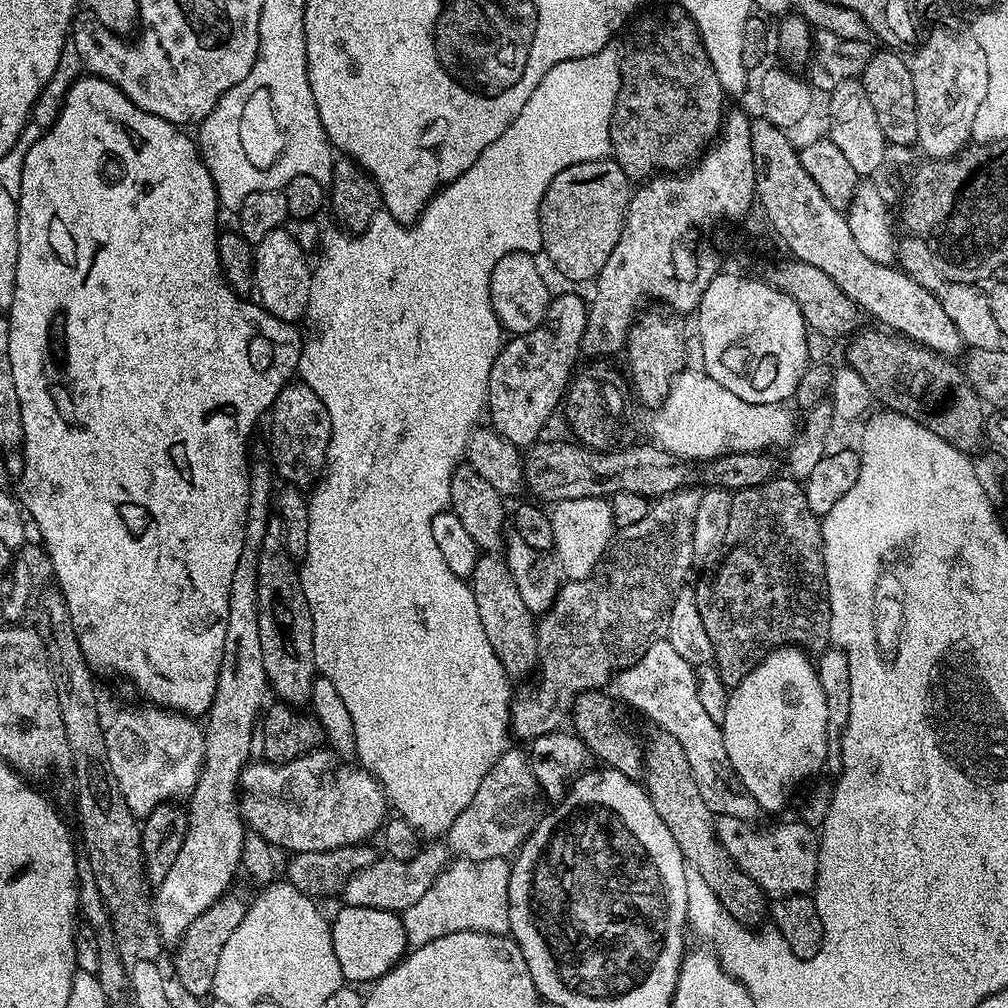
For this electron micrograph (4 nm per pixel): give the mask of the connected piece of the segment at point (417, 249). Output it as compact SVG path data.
M616 42L607 44L602 50L598 50L598 54L590 54L586 58L563 60L553 66L552 69L544 75L542 82L538 82L538 90L534 90L534 94L530 94L530 102L526 102L526 106L522 106L522 114L518 114L518 118L514 118L514 122L500 135L498 142L490 142L490 146L486 146L486 150L482 150L482 154L474 162L474 166L470 166L470 170L466 170L454 182L443 185L440 191L432 197L428 205L424 207L424 212L416 223L410 225L399 224L389 212L381 210L376 213L376 217L374 217L363 230L357 231L355 234L349 234L347 231L344 231L345 233L332 232L328 236L327 233L327 235L323 237L322 247L318 252L320 261L318 261L317 264L315 261L314 267L311 269L312 281L310 282L309 304L306 316L308 320L312 319L312 324L316 327L316 333L313 334L312 340L310 336L310 339L304 345L304 349L300 351L298 376L303 383L310 386L310 390L314 390L314 394L318 394L318 398L322 398L322 402L330 414L330 430L332 431L330 446L328 447L328 463L325 464L320 479L316 481L308 496L310 535L306 538L306 558L298 568L302 594L306 594L306 602L310 606L310 614L314 622L314 662L316 663L317 673L321 676L325 676L331 682L334 682L334 687L338 690L339 697L342 698L347 709L350 710L351 721L354 722L354 738L356 739L354 756L355 759L356 757L358 758L356 760L359 766L372 775L381 785L387 796L387 803L391 805L393 809L396 807L395 815L399 817L399 819L410 822L410 826L414 826L418 829L421 837L424 838L440 838L447 834L450 830L450 826L454 822L454 818L458 818L458 814L462 814L462 810L466 810L466 806L470 806L470 798L474 798L474 794L478 794L478 786L482 786L482 778L486 778L486 774L492 769L494 762L500 755L507 752L510 747L510 713L514 699L514 693L512 693L513 681L510 679L508 671L502 666L502 662L498 658L494 646L490 646L490 638L486 638L486 630L482 630L482 618L478 618L478 606L474 606L474 594L472 593L469 581L456 576L454 570L450 570L450 566L446 566L446 558L442 558L442 550L438 550L438 545L435 544L434 534L432 533L433 518L440 512L445 511L452 503L452 499L450 498L452 475L456 467L465 459L466 449L468 447L468 433L481 423L480 415L485 415L486 405L488 403L488 379L490 378L490 370L494 366L494 362L498 358L502 347L502 339L500 340L500 336L502 337L502 325L499 318L496 316L496 311L494 310L492 299L490 298L490 278L492 277L494 266L504 256L508 256L512 252L536 254L543 249L544 243L542 242L542 230L540 229L540 207L542 206L542 198L546 194L550 182L554 182L554 174L562 174L562 170L566 170L566 166L574 166L578 162L603 160L611 153L610 122L612 121L612 111L616 105L616 99L620 93L620 61L622 59L622 48L619 48L618 44L619 43Z

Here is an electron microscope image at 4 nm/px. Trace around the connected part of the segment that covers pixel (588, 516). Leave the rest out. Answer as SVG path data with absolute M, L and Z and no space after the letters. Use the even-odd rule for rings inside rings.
M605 497L570 498L558 502L550 512L554 530L554 556L568 580L584 580L604 559L614 535L612 506Z

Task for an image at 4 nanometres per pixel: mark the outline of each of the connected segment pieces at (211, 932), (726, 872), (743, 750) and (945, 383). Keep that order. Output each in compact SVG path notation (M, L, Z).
M232 890L219 896L214 902L214 906L210 906L202 914L198 914L198 918L194 918L194 922L190 922L186 934L175 945L176 952L174 948L178 982L182 982L182 986L186 986L186 990L190 990L190 994L204 998L212 992L215 971L218 969L219 954L223 944L227 942L232 932L238 930L239 924L245 917L246 900L244 902L236 890Z
M653 732L652 741L644 744L643 783L654 810L658 810L658 818L666 822L666 830L674 834L674 842L678 842L678 850L682 850L685 861L698 866L702 882L706 882L706 886L714 890L725 910L734 914L734 918L743 924L763 925L760 923L766 920L766 913L770 908L766 893L757 886L754 878L750 878L750 874L736 865L730 854L726 854L722 842L716 837L714 813L706 806L706 802L702 802L702 794L698 794L698 785L694 782L690 762L686 759L686 750L682 750L678 738L674 738L669 732Z
M795 647L776 648L736 688L728 694L726 718L722 725L726 754L732 770L748 792L765 812L780 812L788 804L792 791L807 776L812 776L824 764L828 756L828 711L826 694L822 694L822 682L818 682L816 665L809 653Z
M873 329L859 331L849 339L847 365L861 374L873 397L879 403L881 401L885 409L910 417L956 449L973 453L983 441L986 412L983 412L983 401L968 383L963 369L953 359L916 341Z

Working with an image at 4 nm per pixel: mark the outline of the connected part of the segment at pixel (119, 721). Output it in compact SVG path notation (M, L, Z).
M104 702L100 704L100 725L104 731L107 771L118 785L120 797L137 818L149 816L159 804L179 801L194 790L204 761L204 729L193 717L159 706L148 706L145 712L135 712L132 708L119 708Z

